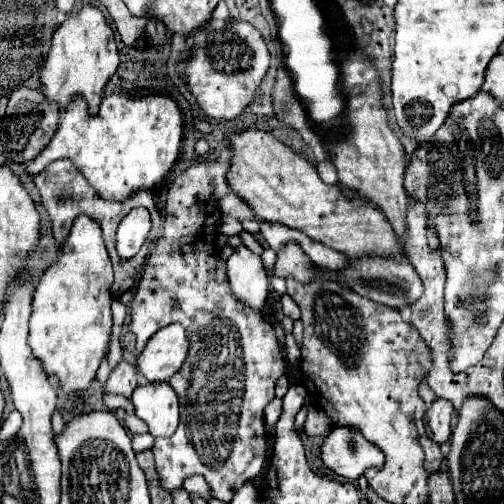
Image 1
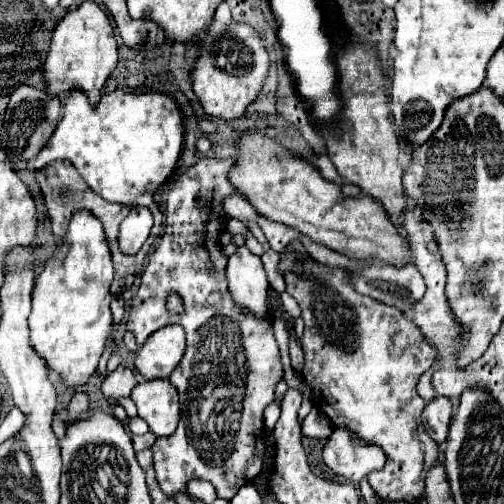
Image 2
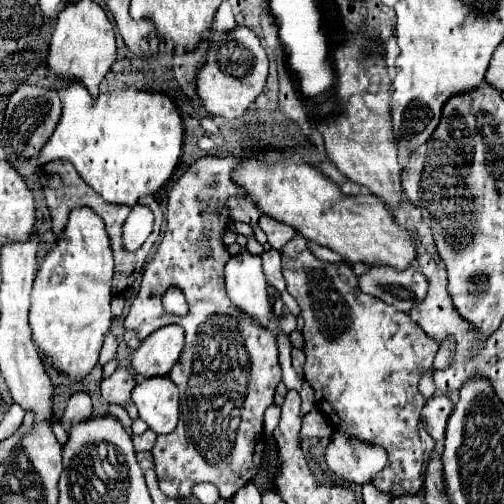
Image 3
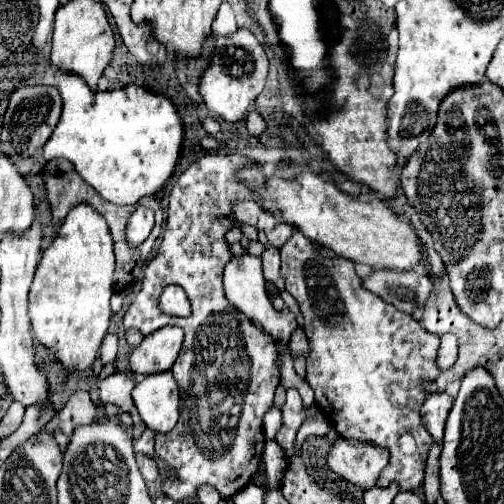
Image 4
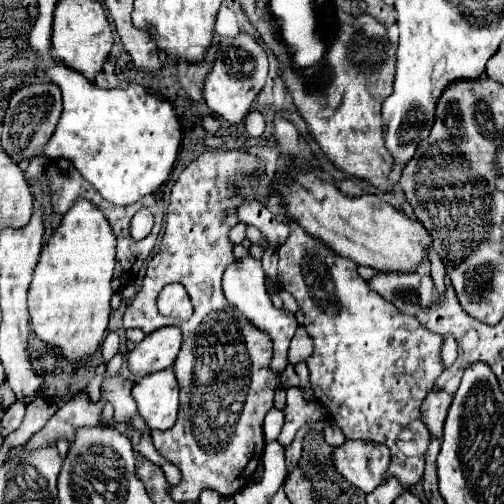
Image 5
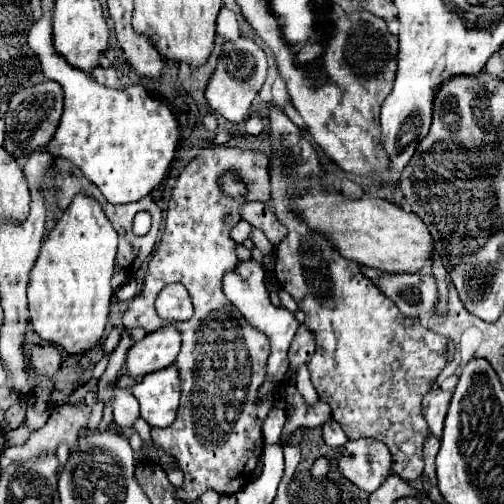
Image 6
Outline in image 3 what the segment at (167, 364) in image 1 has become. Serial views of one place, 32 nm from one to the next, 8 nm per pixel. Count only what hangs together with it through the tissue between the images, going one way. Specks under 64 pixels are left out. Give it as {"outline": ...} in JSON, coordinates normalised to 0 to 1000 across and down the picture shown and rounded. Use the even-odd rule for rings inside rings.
{"outline":[[[325,647],[302,659],[262,702],[262,734],[286,750],[321,746],[341,734],[365,690],[365,655],[357,647]]]}

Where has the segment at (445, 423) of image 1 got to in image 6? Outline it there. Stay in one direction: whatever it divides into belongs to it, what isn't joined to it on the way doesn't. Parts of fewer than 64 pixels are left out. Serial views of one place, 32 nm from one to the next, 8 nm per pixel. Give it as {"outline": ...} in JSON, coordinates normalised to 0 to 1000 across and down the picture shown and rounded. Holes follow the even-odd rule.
{"outline":[[[853,774],[841,794],[837,794],[837,810],[841,810],[841,829],[853,845],[853,857],[873,869],[877,865],[877,849],[881,849],[881,829],[889,817],[889,802],[893,802],[897,778],[893,774]]]}

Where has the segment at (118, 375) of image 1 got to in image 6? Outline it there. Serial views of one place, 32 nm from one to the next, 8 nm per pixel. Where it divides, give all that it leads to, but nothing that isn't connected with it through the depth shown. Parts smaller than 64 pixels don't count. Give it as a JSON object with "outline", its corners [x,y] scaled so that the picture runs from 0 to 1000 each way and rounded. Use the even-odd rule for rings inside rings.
{"outline":[[[230,774],[222,810],[226,810],[230,841],[246,853],[258,853],[266,845],[266,837],[278,829],[278,802],[266,790],[266,782],[254,774]]]}

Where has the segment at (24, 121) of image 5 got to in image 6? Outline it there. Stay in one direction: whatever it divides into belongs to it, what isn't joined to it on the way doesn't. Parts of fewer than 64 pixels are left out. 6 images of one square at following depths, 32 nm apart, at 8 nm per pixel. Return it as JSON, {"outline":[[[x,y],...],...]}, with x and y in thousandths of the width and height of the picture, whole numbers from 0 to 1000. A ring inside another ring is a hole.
{"outline":[[[91,159],[83,167],[71,167],[63,175],[52,175],[44,183],[32,183],[20,198],[20,214],[12,222],[12,278],[8,278],[8,294],[24,306],[24,310],[44,310],[63,302],[63,294],[83,294],[91,290],[115,246],[119,246],[119,230],[123,230],[123,210],[127,210],[127,183],[123,171],[111,167],[107,159]]]}

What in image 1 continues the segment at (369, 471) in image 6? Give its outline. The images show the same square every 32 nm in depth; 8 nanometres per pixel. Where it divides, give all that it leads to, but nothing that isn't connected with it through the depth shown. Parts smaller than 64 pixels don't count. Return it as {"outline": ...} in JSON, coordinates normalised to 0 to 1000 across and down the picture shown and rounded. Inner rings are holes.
{"outline":[[[667,845],[635,889],[643,921],[694,956],[710,956],[730,929],[758,929],[762,901],[690,845]]]}

